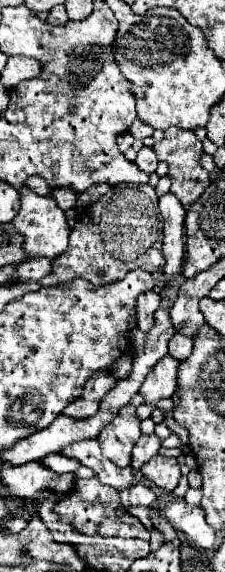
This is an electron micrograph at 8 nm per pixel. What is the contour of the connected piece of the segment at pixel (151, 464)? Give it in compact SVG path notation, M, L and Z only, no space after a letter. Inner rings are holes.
M156 454L140 470L152 484L156 484L166 492L172 492L180 482L180 466L176 458L166 458Z

